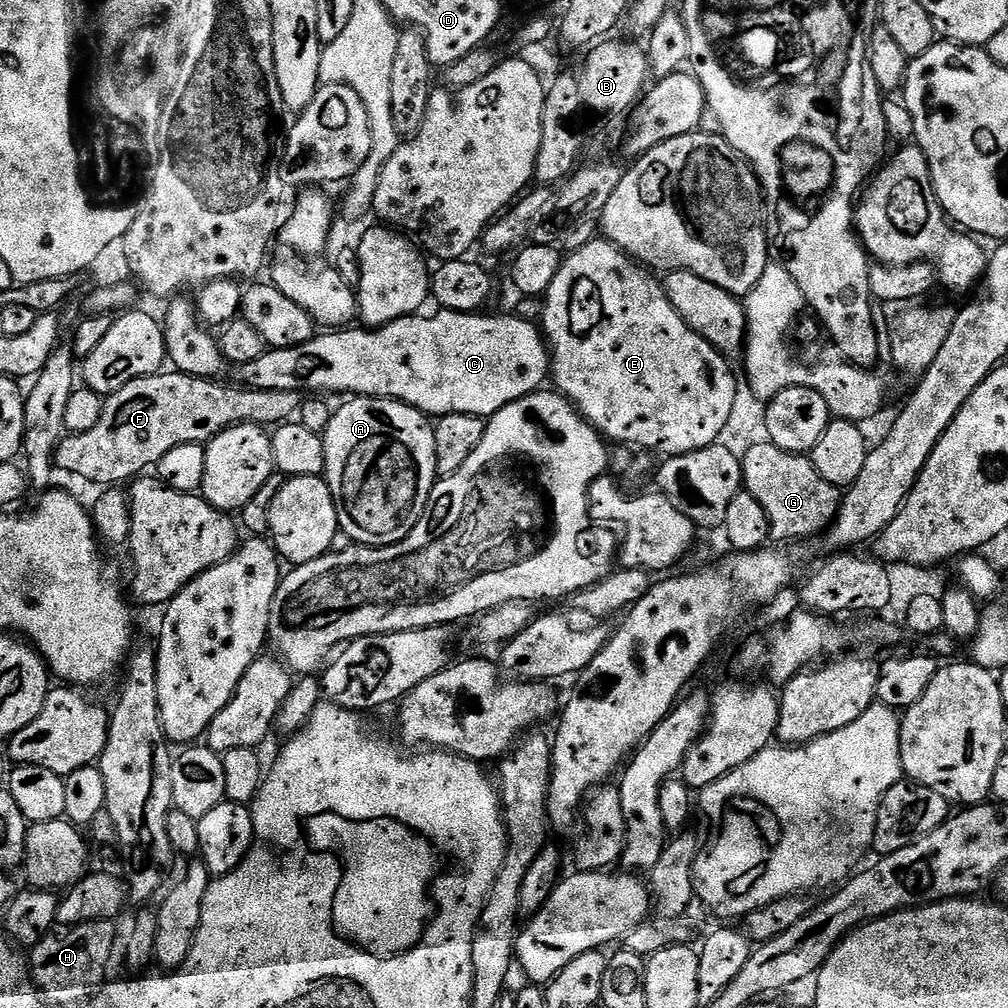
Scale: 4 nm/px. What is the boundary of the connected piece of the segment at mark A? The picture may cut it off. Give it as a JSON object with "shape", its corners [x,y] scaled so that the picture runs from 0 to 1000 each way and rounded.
{"shape":[[[355,393],[342,397],[345,398],[338,405],[334,404],[330,408],[327,419],[319,430],[321,449],[323,450],[320,475],[324,476],[325,485],[329,487],[329,493],[333,499],[337,528],[340,531],[345,531],[349,535],[346,537],[350,541],[382,544],[388,540],[393,540],[399,534],[403,534],[407,530],[407,526],[411,526],[414,518],[421,513],[421,509],[429,495],[429,483],[433,481],[435,475],[433,470],[433,443],[431,442],[433,426],[430,418],[422,413],[420,409],[415,408],[414,405],[408,405],[407,402],[401,401],[398,397],[382,397],[380,393]]]}

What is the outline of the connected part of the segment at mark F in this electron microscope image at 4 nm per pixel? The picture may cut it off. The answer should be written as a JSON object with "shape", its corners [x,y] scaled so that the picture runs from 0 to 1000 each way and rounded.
{"shape":[[[163,367],[127,379],[125,383],[121,383],[120,387],[104,396],[101,413],[92,427],[70,430],[60,438],[53,452],[55,463],[59,467],[60,465],[65,466],[87,478],[99,480],[98,482],[123,480],[154,463],[155,459],[173,442],[205,439],[220,427],[232,421],[274,423],[283,420],[297,408],[300,400],[300,393],[297,389],[256,388],[244,383],[230,386],[218,380],[220,379],[185,372],[183,369],[174,367]]]}

